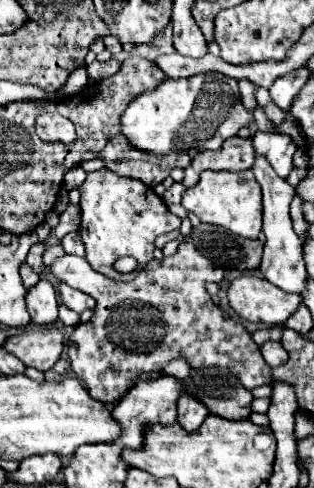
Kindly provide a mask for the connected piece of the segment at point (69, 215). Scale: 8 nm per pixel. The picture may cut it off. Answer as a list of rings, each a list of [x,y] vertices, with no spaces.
[[[68,205],[66,211],[60,215],[60,225],[56,225],[50,231],[50,237],[62,241],[64,235],[78,231],[78,225],[80,225],[80,209],[78,209],[78,205]]]

